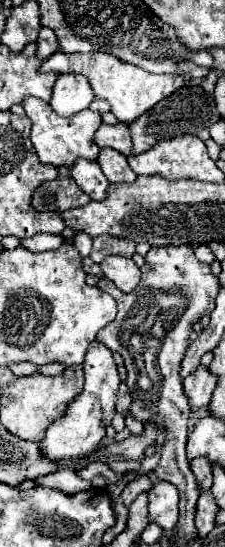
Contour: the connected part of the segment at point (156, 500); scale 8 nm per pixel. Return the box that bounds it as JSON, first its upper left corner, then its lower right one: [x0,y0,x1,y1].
[148,482,178,530]

